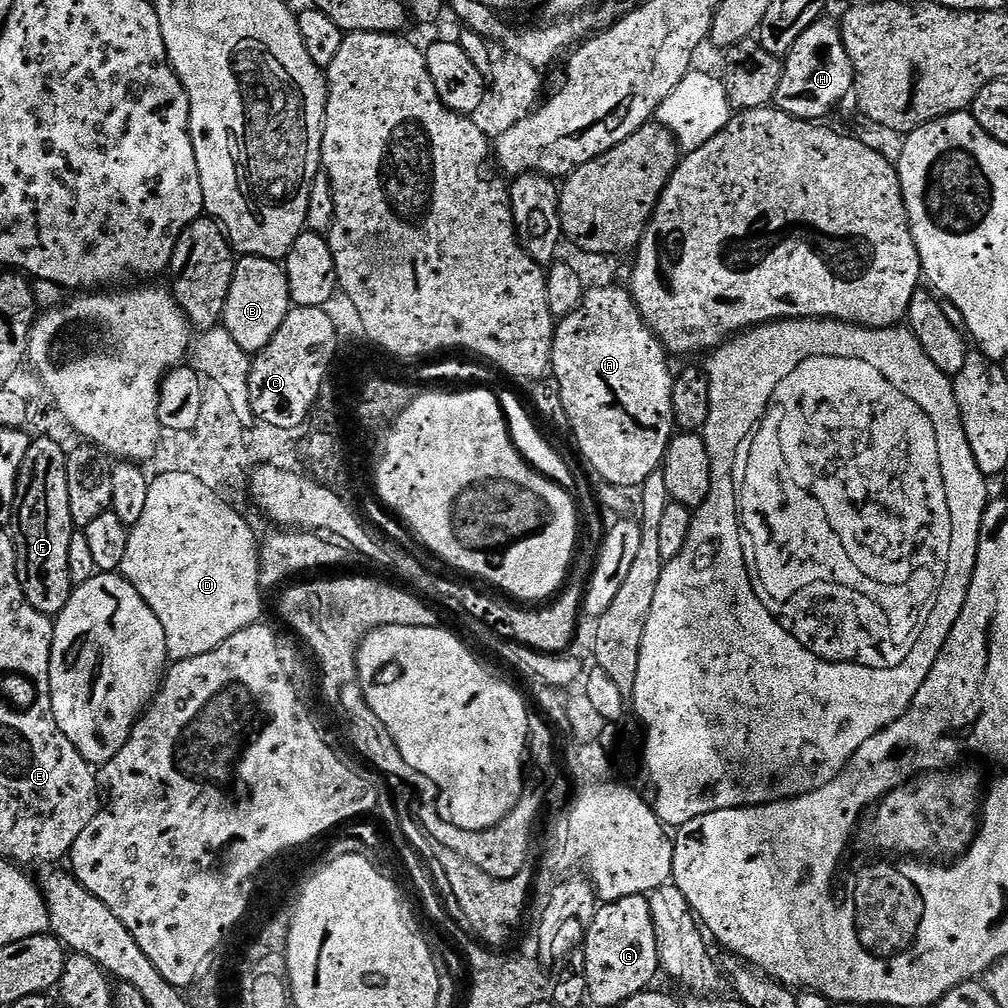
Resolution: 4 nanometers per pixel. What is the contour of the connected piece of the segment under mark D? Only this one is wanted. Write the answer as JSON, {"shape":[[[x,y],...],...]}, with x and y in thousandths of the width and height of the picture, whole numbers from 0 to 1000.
{"shape":[[[167,468],[156,469],[147,479],[145,490],[144,507],[141,513],[133,521],[130,521],[127,530],[125,549],[122,550],[122,556],[118,562],[118,568],[127,575],[161,619],[165,628],[166,647],[170,656],[184,655],[185,653],[196,652],[197,649],[207,648],[214,644],[225,633],[238,628],[241,624],[255,618],[261,611],[260,609],[260,584],[258,582],[258,544],[257,533],[254,532],[251,524],[246,520],[246,514],[235,508],[231,499],[226,499],[219,489],[210,487],[187,468]]]}

